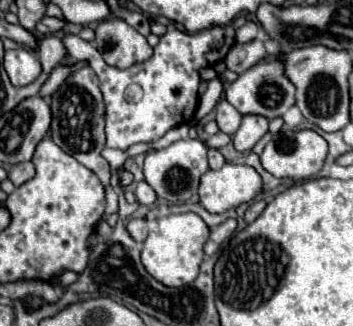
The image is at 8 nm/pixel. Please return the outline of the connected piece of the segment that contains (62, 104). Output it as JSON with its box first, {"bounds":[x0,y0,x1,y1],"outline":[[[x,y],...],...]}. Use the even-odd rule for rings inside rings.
{"bounds":[51,66,117,220],"outline":[[[83,66],[71,76],[67,76],[67,80],[51,96],[51,112],[53,112],[53,122],[51,122],[53,142],[69,156],[73,156],[77,162],[93,170],[103,182],[107,192],[107,210],[103,214],[103,220],[107,220],[111,212],[117,212],[117,194],[109,186],[109,164],[101,156],[101,150],[105,148],[105,102],[99,90],[97,74],[89,66]]]}

